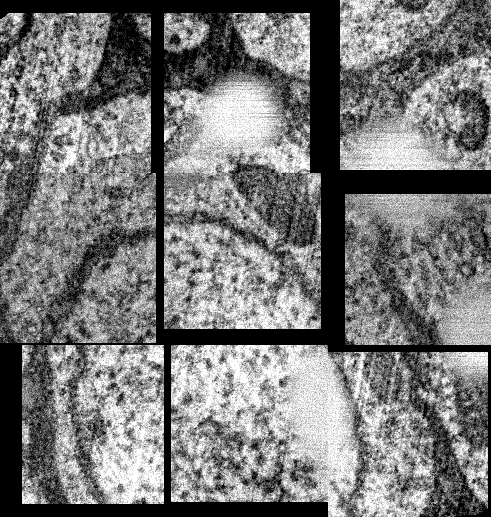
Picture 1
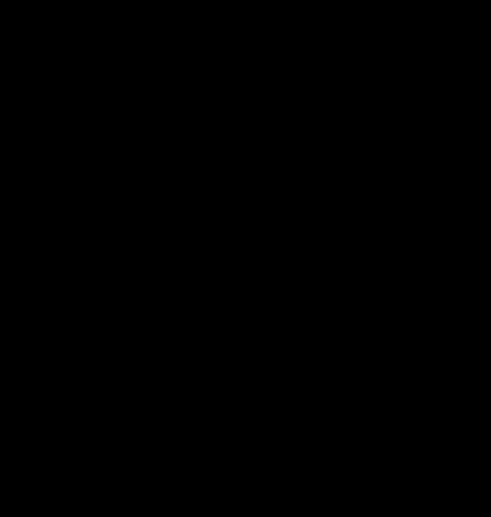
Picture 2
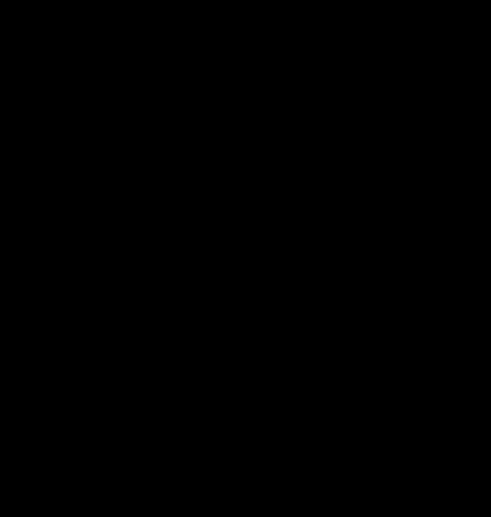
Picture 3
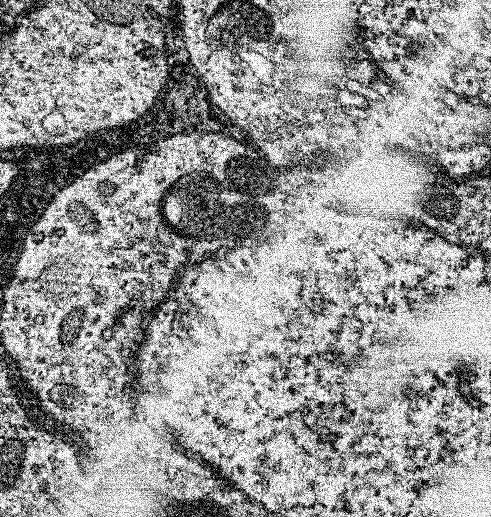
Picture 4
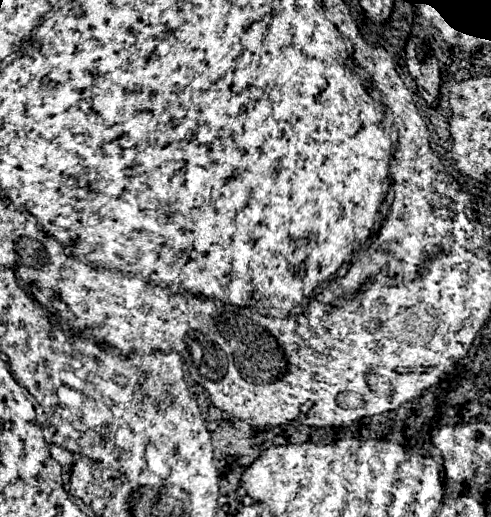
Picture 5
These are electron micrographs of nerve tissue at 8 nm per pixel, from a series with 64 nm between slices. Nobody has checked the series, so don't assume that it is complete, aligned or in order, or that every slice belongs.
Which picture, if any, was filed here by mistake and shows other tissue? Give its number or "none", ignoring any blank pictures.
none

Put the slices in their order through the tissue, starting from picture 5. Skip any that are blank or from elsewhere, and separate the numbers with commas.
5, 4, 1

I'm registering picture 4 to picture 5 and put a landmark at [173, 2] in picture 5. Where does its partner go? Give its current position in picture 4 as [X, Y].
[418, 483]

